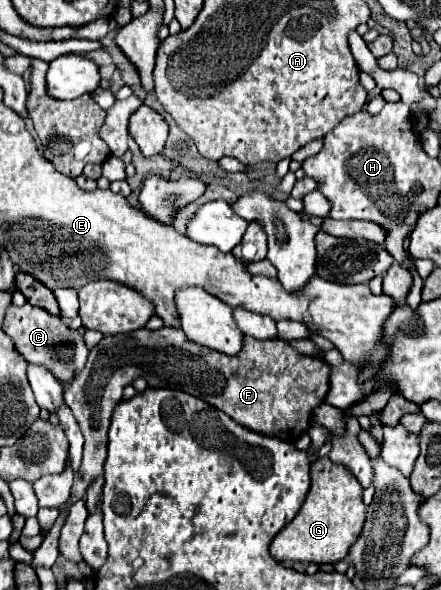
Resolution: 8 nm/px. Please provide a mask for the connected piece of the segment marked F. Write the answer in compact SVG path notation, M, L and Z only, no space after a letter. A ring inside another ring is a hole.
M177 327L161 329L137 329L135 333L103 337L97 347L91 349L85 369L65 391L65 403L71 407L81 433L85 437L83 461L71 497L65 503L69 509L75 501L83 499L91 481L103 475L103 463L107 457L107 429L111 413L121 401L121 389L131 385L137 377L145 377L149 387L167 387L185 391L225 411L233 421L263 435L271 435L289 443L295 443L311 425L313 409L325 401L329 391L331 365L321 357L307 357L291 349L283 339L259 341L243 337L239 355L225 355L215 349L189 341Z

